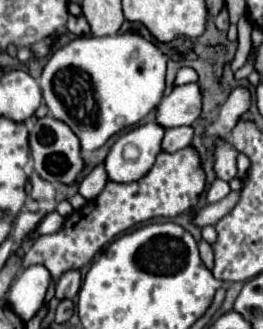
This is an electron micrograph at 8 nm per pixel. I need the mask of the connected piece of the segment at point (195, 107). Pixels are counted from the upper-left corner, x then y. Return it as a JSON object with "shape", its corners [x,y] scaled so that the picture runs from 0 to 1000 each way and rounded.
{"shape":[[[757,255],[665,261],[597,322],[597,371],[627,389],[734,377],[764,347],[764,298]]]}

